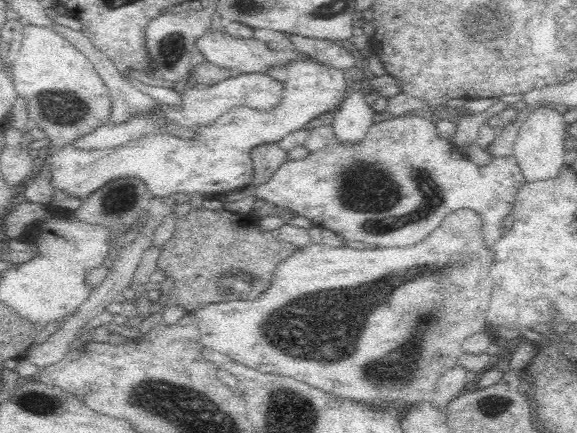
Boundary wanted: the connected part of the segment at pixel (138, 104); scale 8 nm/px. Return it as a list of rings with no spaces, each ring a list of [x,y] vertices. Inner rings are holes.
[[[54,22],[51,28],[69,40],[79,52],[83,52],[83,55],[93,62],[94,69],[111,92],[110,95],[113,96],[112,113],[109,118],[111,122],[121,124],[123,120],[129,120],[133,114],[145,114],[145,112],[151,112],[155,106],[159,106],[155,99],[141,91],[133,90],[133,85],[123,79],[113,61],[105,53],[97,50],[82,30],[73,30]]]

